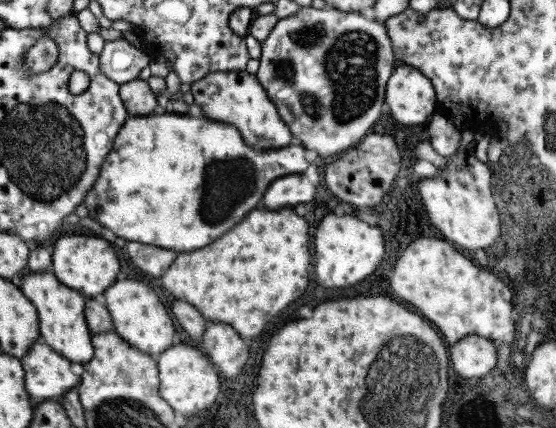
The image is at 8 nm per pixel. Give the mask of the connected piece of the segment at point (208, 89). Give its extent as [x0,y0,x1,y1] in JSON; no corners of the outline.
[190,69,294,151]

